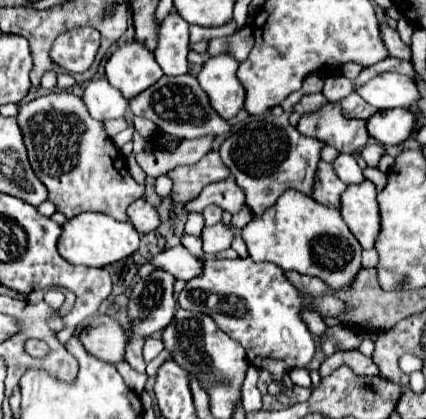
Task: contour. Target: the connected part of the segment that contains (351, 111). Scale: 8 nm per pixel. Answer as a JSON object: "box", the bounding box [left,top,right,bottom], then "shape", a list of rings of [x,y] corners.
{"box":[340,94,378,120],"shape":[[[358,94],[346,96],[340,104],[342,104],[342,112],[346,118],[368,120],[370,116],[374,116],[374,112],[378,112],[376,108],[370,108],[370,104],[366,104],[366,100],[362,100],[362,96],[358,96]]]}

